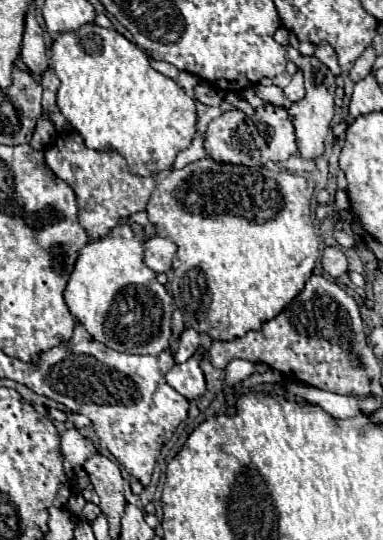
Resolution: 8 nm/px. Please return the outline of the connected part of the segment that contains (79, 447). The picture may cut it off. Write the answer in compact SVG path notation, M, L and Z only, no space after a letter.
M68 429L62 435L62 455L64 455L64 461L70 463L72 469L82 465L94 453L96 453L94 443L86 439L78 429Z

